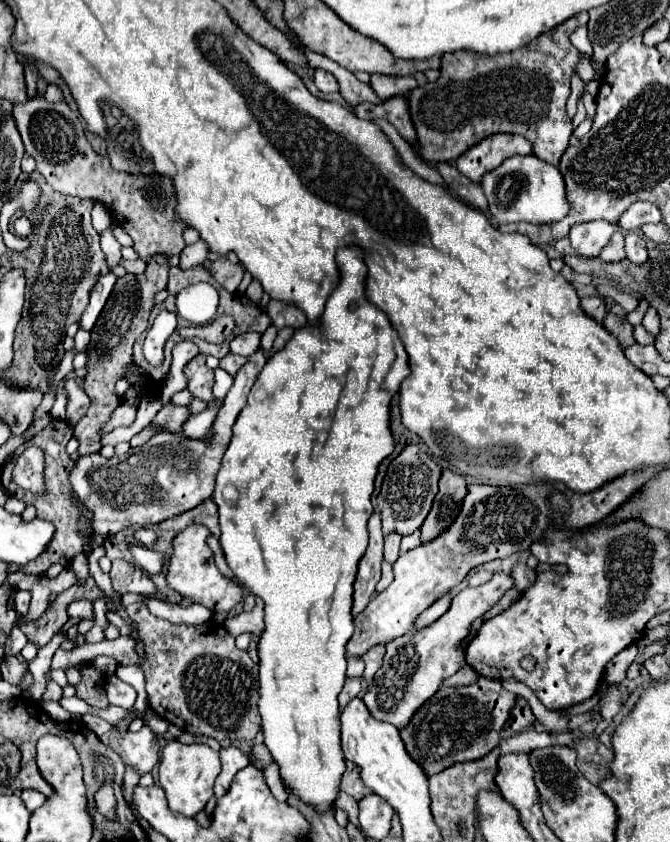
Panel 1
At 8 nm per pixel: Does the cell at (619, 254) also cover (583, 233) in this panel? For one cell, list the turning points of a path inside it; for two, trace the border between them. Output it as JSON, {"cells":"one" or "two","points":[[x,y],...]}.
{"cells":"two","points":[[599,257],[603,248],[606,248],[609,240],[611,240],[611,236],[614,236],[615,232],[622,231]]}

